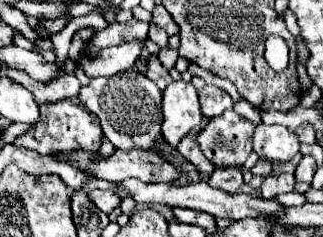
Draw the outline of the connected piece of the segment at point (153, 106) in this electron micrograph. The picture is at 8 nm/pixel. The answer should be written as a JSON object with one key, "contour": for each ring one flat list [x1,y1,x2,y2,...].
{"contour":[[127,70,123,74,115,74,111,78,93,78,87,86,81,86,79,96,77,96,97,118,101,120,103,134,105,138,119,150,131,150,131,148,141,148,141,150,153,150,159,154,159,148,155,148,155,142,161,140,161,90,141,72,137,70]]}

